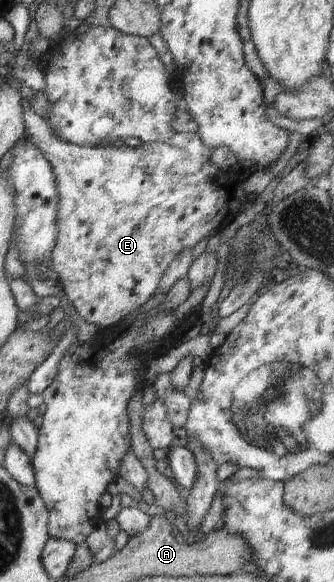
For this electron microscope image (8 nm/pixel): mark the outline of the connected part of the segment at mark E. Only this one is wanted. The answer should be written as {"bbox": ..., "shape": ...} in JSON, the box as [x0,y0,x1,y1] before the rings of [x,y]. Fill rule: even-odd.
{"bbox":[22,110,248,327],"shape":[[[33,110],[23,112],[22,119],[25,123],[25,137],[34,140],[34,145],[38,147],[45,155],[45,158],[51,163],[51,168],[56,178],[57,189],[57,216],[56,216],[56,243],[53,245],[51,253],[51,266],[56,273],[56,278],[61,282],[64,293],[69,300],[70,306],[74,307],[76,315],[82,317],[88,323],[94,323],[99,327],[110,327],[124,320],[129,313],[135,312],[141,305],[144,305],[150,297],[154,296],[154,291],[158,287],[158,281],[168,265],[174,261],[174,258],[184,249],[193,250],[202,239],[209,239],[222,232],[224,227],[222,221],[228,213],[234,213],[236,209],[236,195],[242,195],[241,206],[244,207],[248,201],[247,193],[244,193],[243,185],[245,183],[242,177],[244,167],[236,166],[229,170],[223,170],[215,165],[210,156],[212,151],[204,145],[198,132],[175,132],[166,141],[143,142],[139,147],[131,146],[112,146],[104,145],[85,145],[79,146],[65,142],[54,135],[46,119],[38,116]]]}

